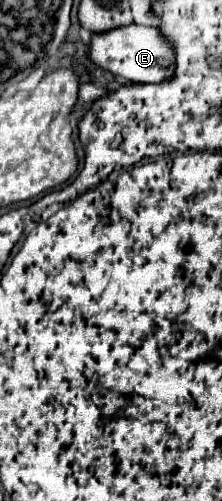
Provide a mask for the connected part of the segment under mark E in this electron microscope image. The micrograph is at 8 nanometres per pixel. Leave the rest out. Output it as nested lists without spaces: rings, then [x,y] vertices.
[[[137,23],[115,27],[103,33],[93,33],[89,39],[89,59],[97,67],[137,83],[161,83],[163,77],[173,75],[173,67],[175,67],[173,51],[169,43],[163,39],[163,35],[159,35],[159,31],[153,27],[145,27]]]

